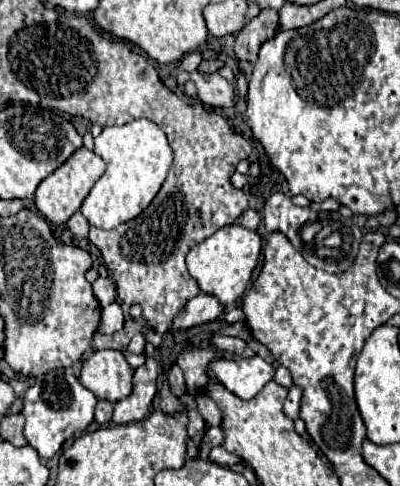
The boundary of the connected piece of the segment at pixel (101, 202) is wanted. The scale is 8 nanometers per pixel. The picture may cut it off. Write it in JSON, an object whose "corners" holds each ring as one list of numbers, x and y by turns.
{"corners":[[149,119,105,127,101,135,95,137,95,153,107,163,107,171,83,201,81,213,99,229,113,229,143,213,159,193,173,163,173,151,165,133]]}

